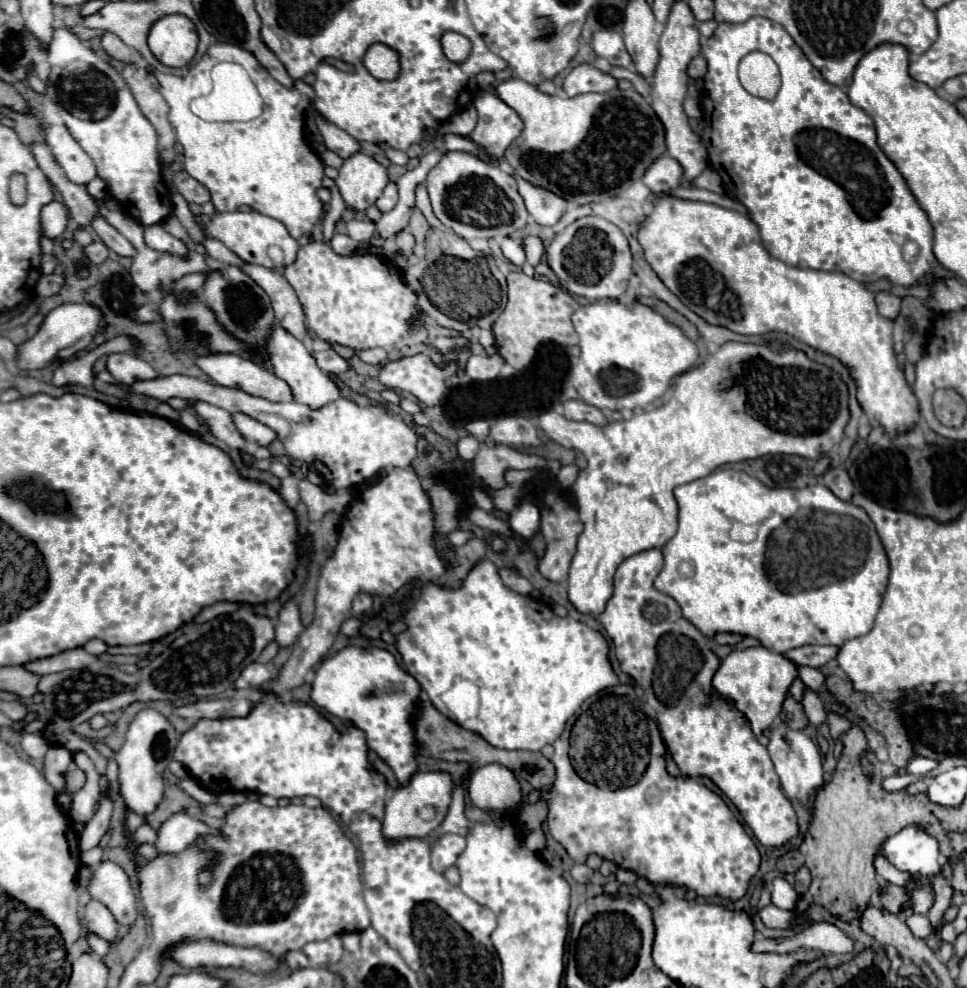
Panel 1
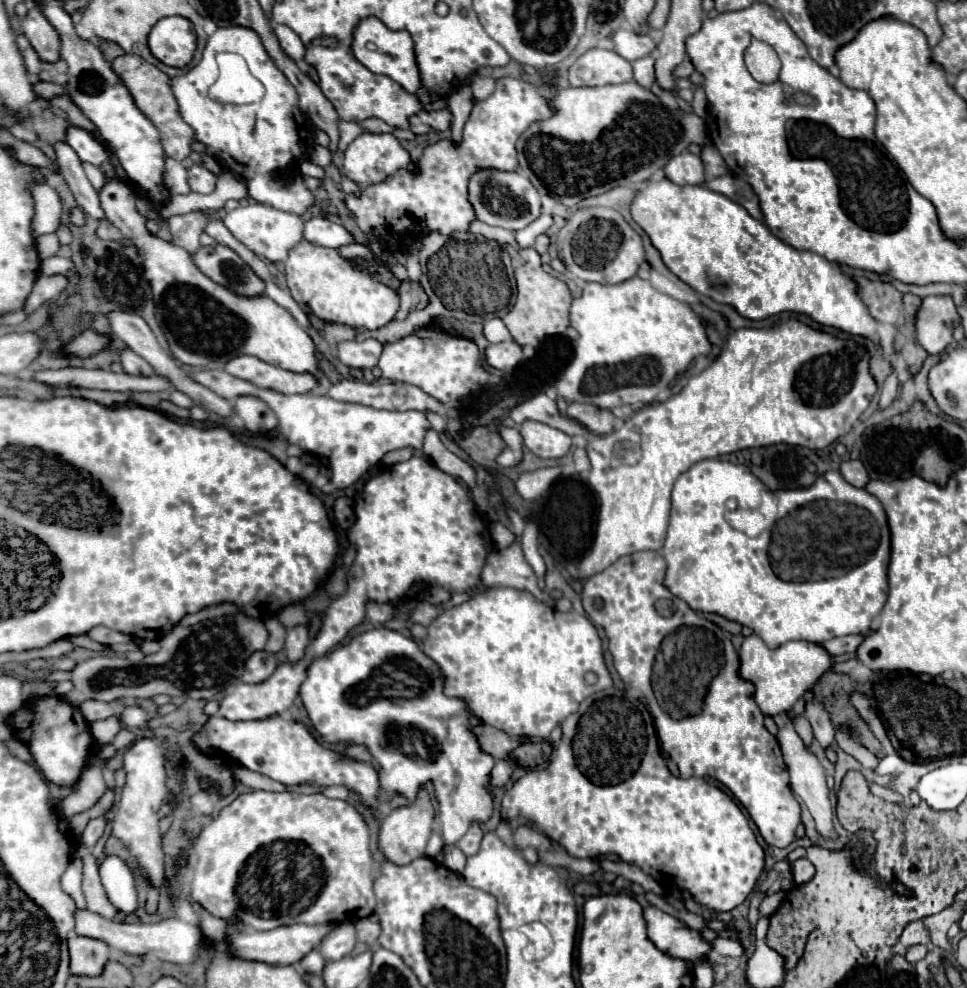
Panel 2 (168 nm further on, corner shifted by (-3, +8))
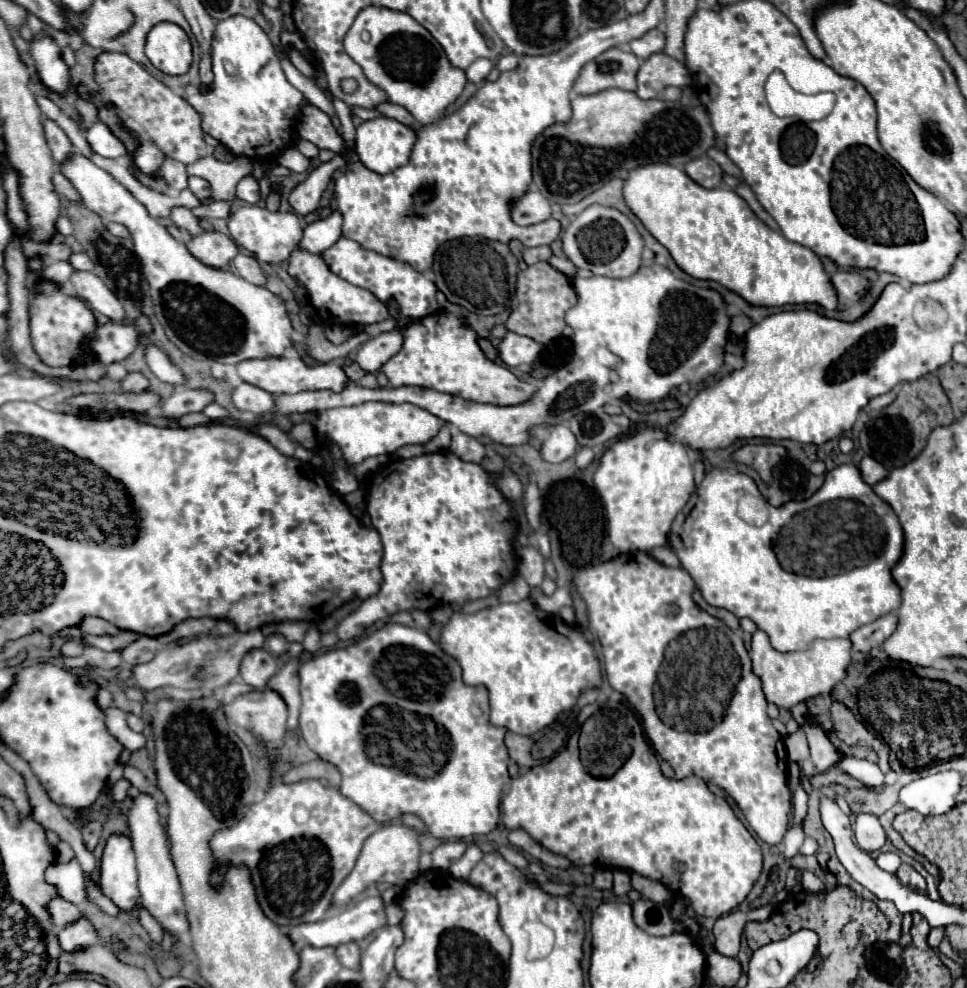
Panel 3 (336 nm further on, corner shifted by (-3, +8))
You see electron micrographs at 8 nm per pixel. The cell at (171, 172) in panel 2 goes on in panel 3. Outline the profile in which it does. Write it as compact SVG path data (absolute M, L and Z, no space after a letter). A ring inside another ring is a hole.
M166 158L162 168L160 168L160 176L166 180L166 184L176 190L176 184L186 184L188 182L188 174L186 174L186 166L178 160Z

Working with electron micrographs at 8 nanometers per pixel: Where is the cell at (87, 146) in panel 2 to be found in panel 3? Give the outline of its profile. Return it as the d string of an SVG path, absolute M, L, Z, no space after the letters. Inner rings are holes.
M96 122L94 126L90 126L84 134L86 134L86 140L88 140L92 152L96 152L104 158L118 158L118 156L126 154L124 144L102 122Z

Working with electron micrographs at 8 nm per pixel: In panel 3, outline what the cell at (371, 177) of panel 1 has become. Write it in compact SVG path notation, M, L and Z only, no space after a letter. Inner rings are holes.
M380 116L380 118L374 118L374 120L362 122L358 126L358 132L356 132L356 156L368 170L372 170L376 174L388 174L388 172L408 164L408 156L410 156L410 152L414 148L414 142L416 142L416 134L414 134L412 128L400 124L398 120Z

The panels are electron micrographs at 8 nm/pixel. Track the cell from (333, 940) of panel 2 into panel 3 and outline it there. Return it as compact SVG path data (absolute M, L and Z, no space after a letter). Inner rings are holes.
M346 942L336 946L336 956L340 960L342 966L350 968L350 970L358 970L358 962L360 962L360 948L356 942Z

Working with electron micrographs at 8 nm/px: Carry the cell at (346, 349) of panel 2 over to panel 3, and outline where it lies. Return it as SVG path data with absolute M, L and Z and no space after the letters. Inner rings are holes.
M396 328L392 332L378 334L376 338L370 338L366 344L362 344L362 348L358 348L356 352L356 362L364 372L376 372L400 348L402 348L402 332Z

